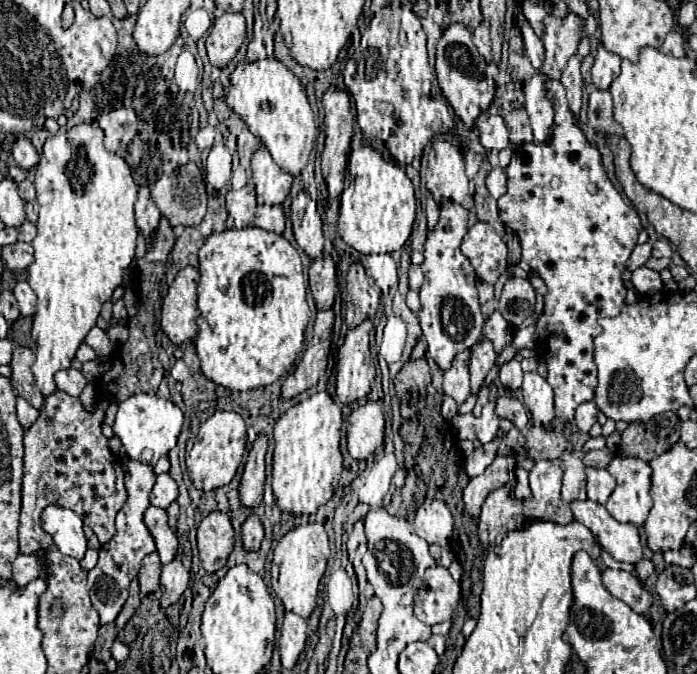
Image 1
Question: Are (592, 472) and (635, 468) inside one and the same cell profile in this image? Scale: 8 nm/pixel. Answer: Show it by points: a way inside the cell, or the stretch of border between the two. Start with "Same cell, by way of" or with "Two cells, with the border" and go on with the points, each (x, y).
Two cells, with the border (605, 506), (617, 486), (616, 479), (607, 469)

